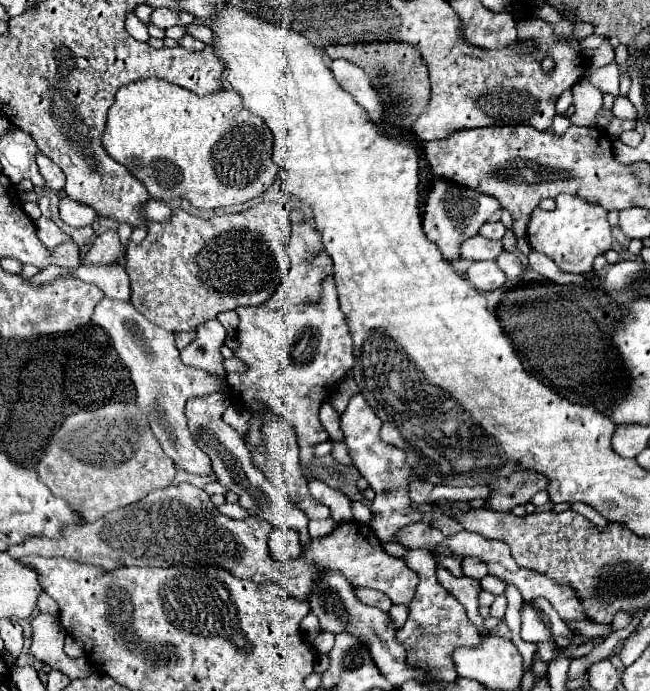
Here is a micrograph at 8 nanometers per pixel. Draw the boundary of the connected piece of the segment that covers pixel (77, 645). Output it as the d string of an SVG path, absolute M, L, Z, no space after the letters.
M67 635L67 639L65 639L65 653L67 653L69 657L79 657L79 655L83 655L83 643L77 641L75 637Z

